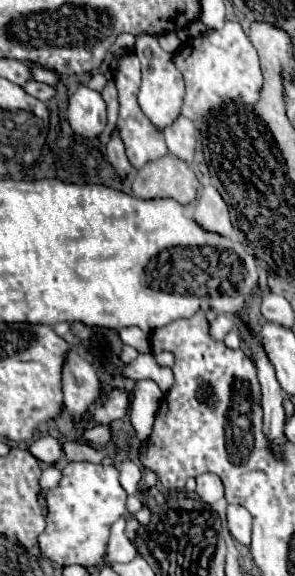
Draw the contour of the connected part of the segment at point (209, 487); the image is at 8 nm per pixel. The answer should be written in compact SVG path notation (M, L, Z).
M215 474L197 476L197 494L207 504L221 500L223 498L223 484L221 484L219 476L215 476Z

